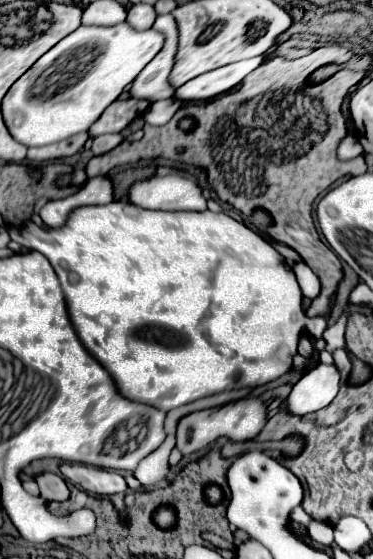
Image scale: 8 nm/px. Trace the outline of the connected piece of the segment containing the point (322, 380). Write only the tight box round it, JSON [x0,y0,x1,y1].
[287,363,339,415]

